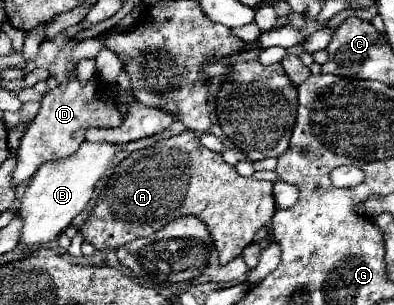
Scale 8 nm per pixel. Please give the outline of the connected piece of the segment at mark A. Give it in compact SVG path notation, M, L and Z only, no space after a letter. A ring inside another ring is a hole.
M182 133L170 139L162 139L146 149L134 151L128 157L124 157L116 167L114 173L108 177L104 191L100 193L92 213L88 215L81 233L88 243L92 243L96 249L118 249L138 237L150 237L158 229L162 229L166 223L182 217L182 215L194 215L200 221L206 223L208 233L216 245L220 265L230 263L232 259L240 257L244 247L248 247L258 233L258 229L266 227L270 219L276 213L276 203L272 195L272 183L270 181L256 181L254 177L242 177L236 173L232 165L228 165L220 153L214 153L206 149L196 133ZM182 183L188 183L182 199Z

